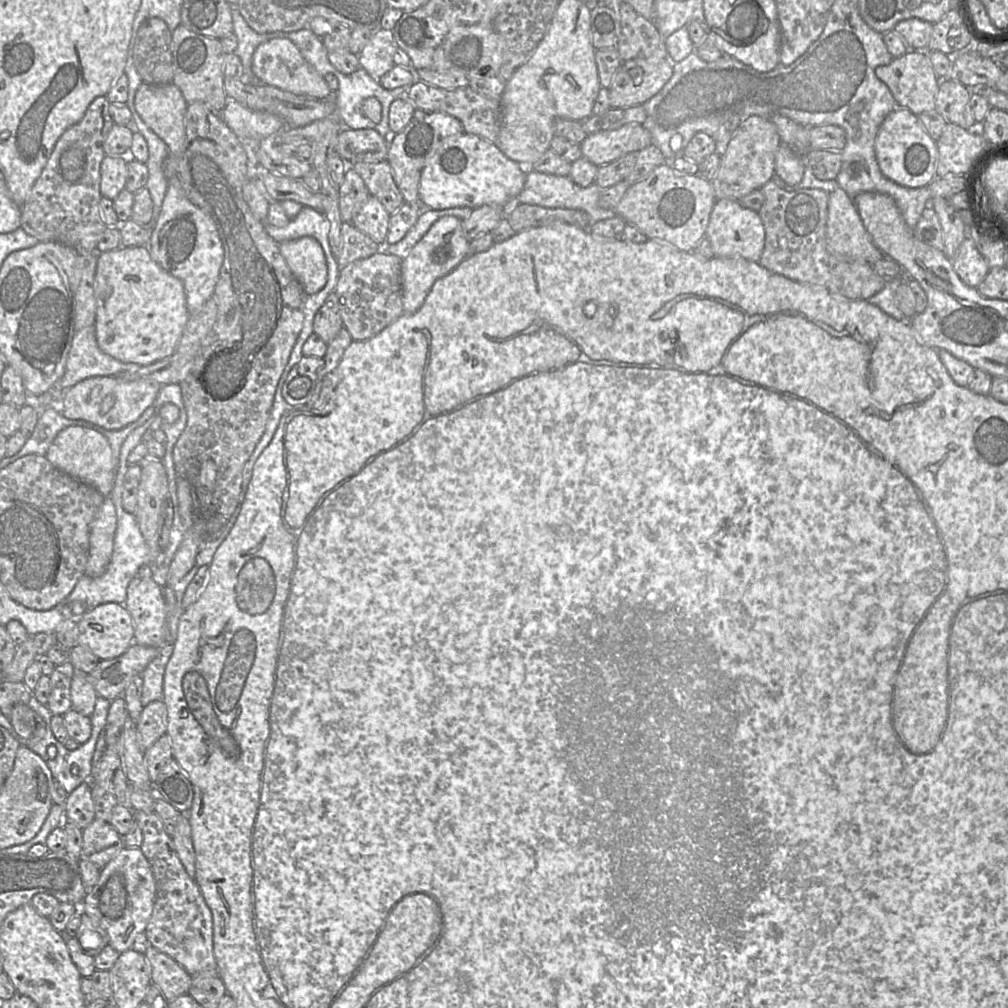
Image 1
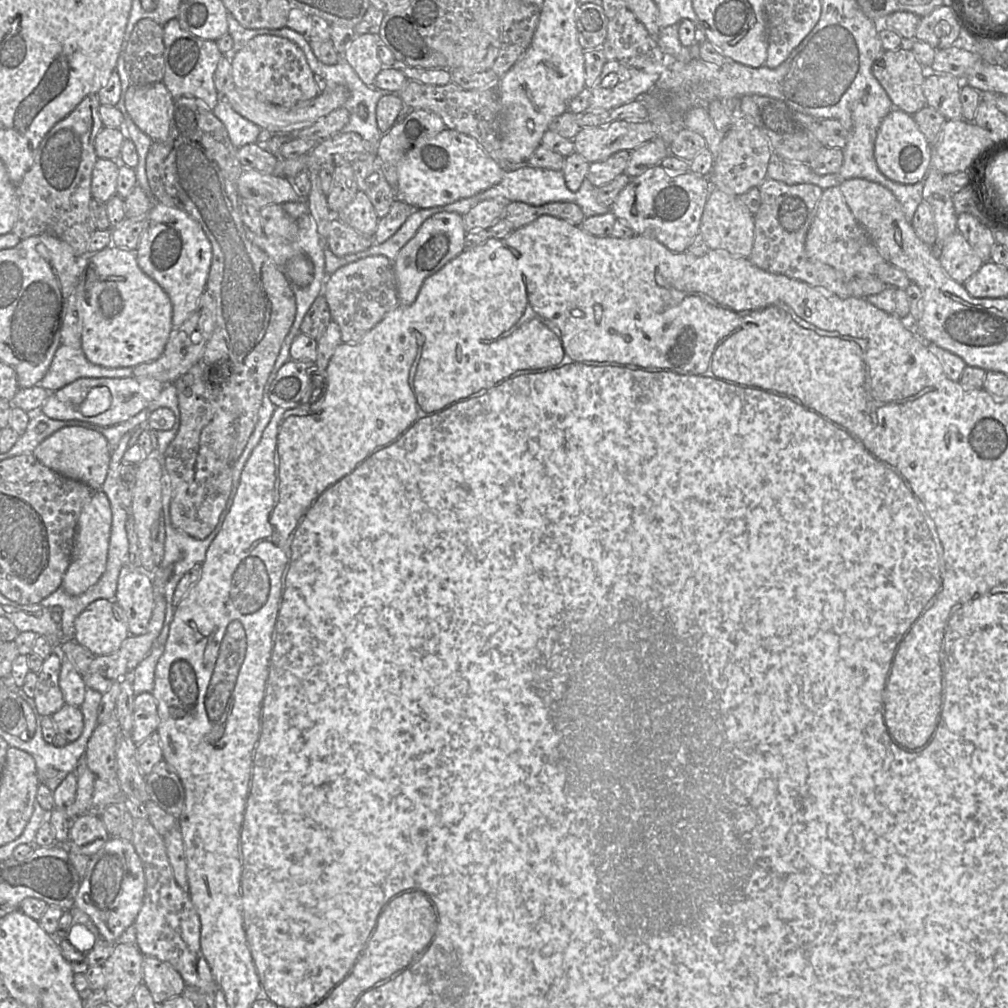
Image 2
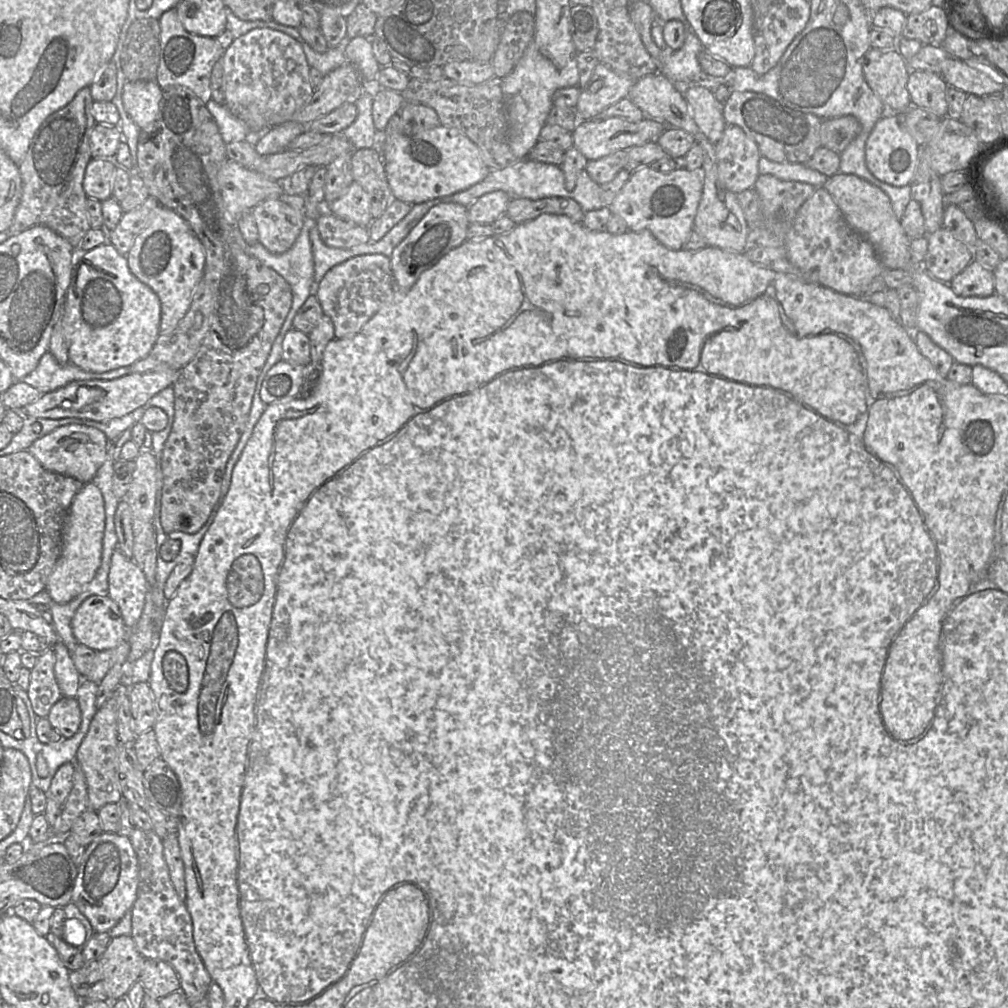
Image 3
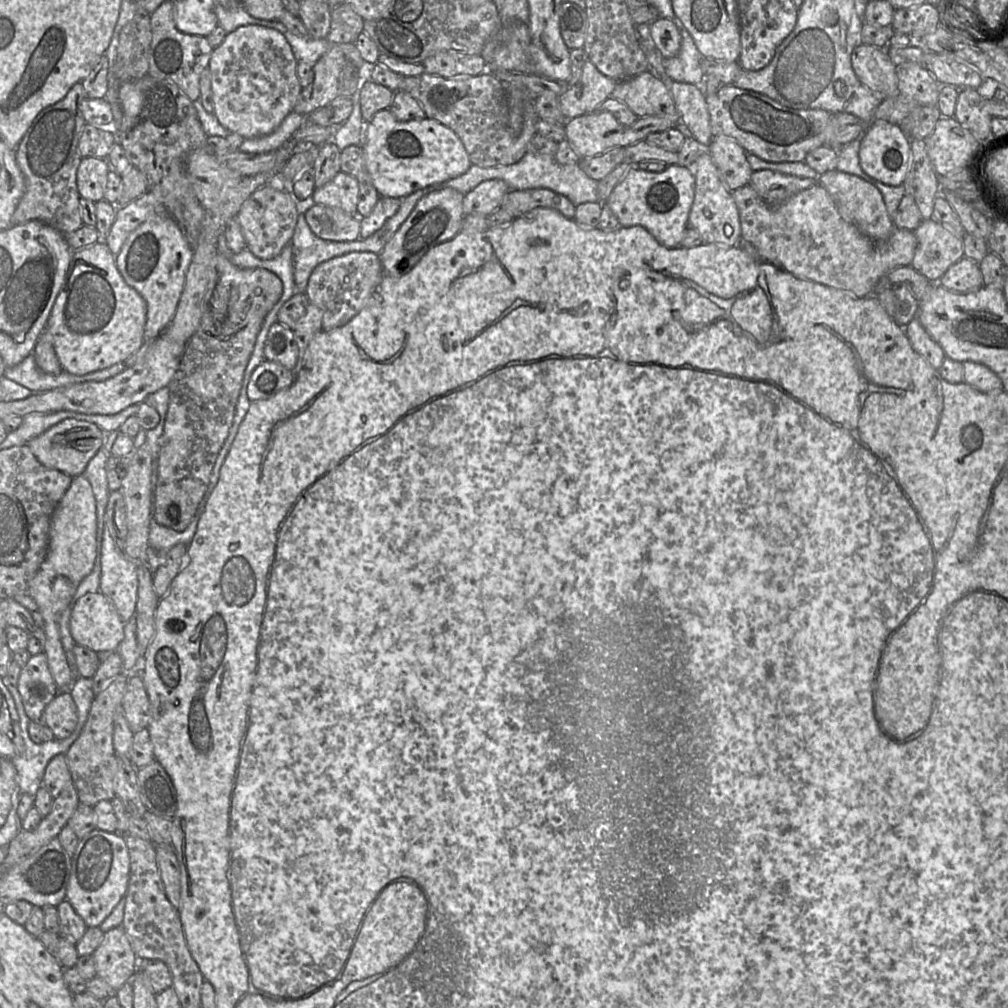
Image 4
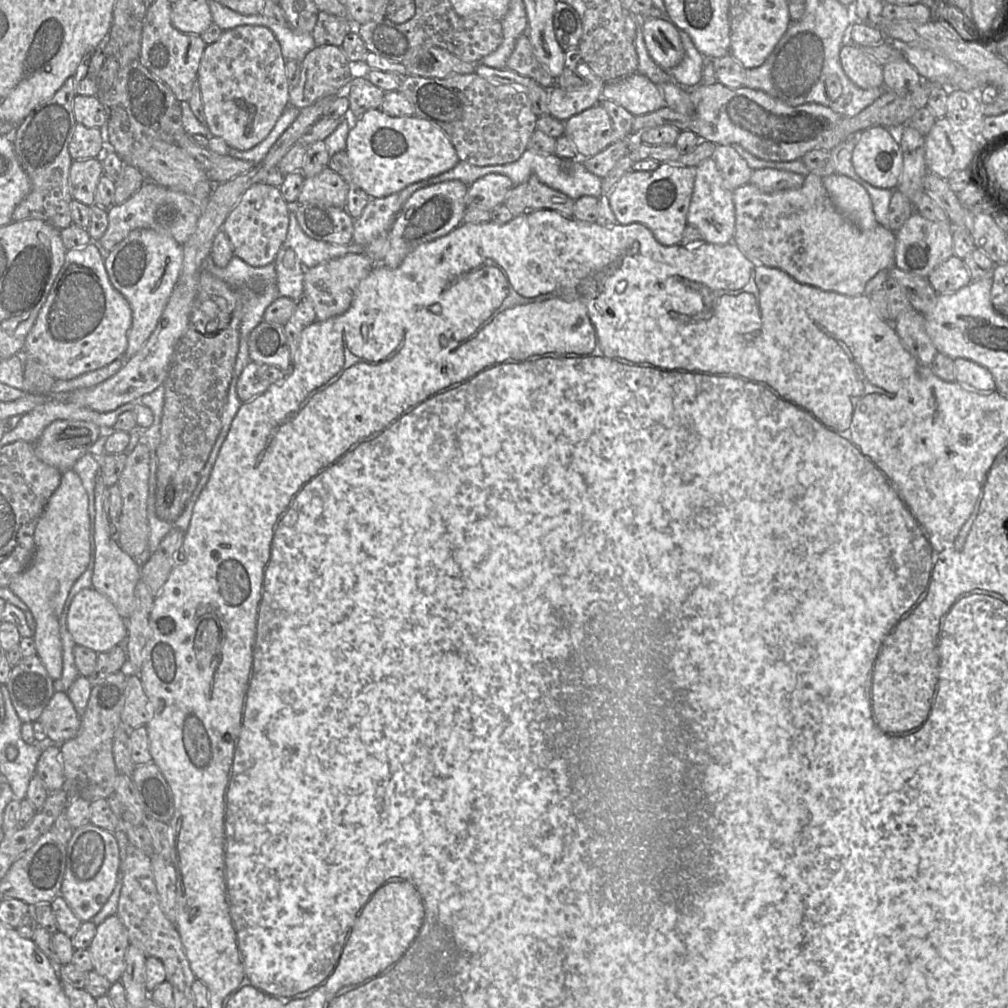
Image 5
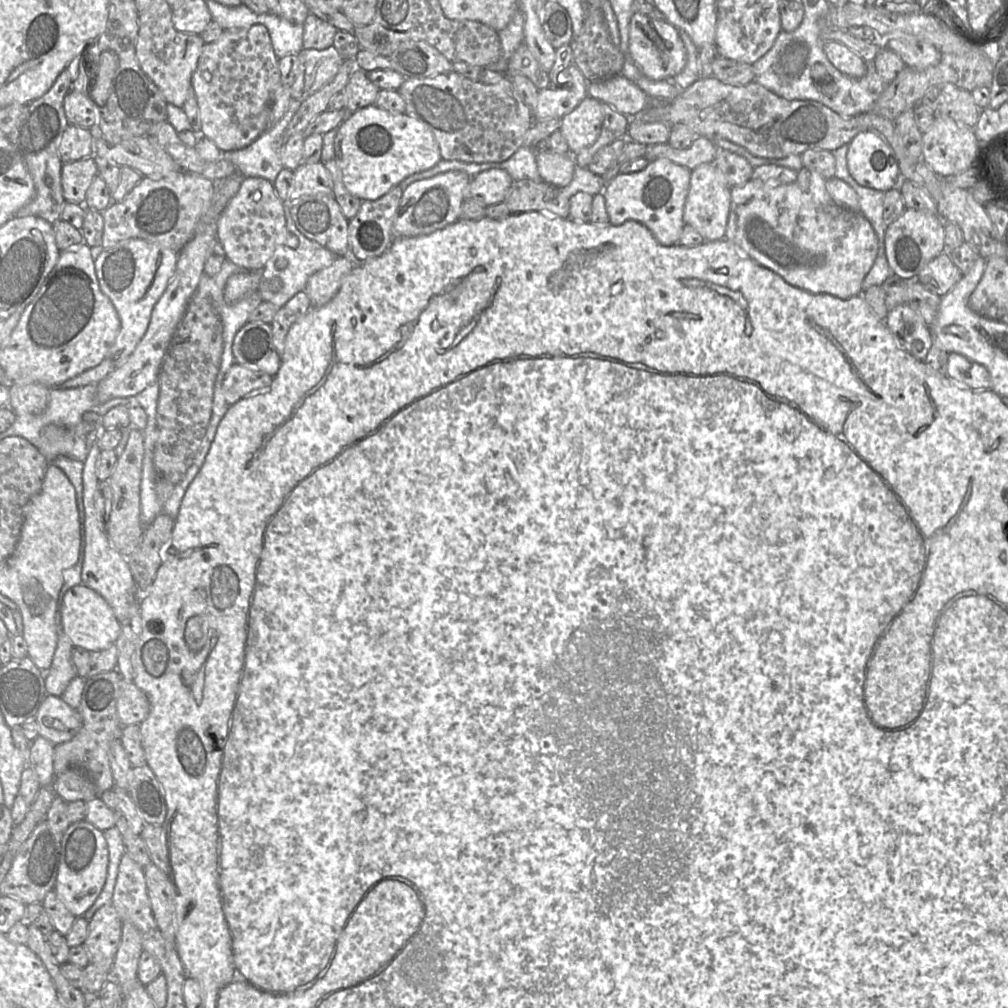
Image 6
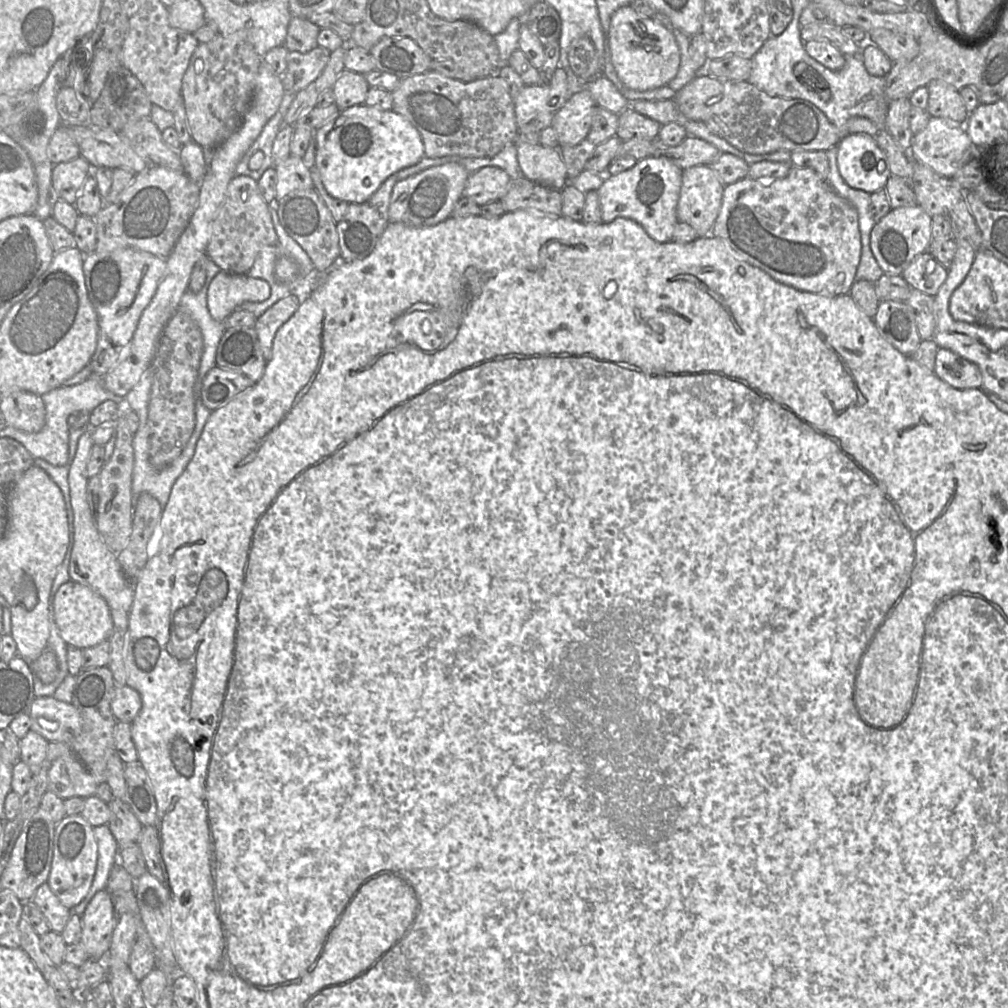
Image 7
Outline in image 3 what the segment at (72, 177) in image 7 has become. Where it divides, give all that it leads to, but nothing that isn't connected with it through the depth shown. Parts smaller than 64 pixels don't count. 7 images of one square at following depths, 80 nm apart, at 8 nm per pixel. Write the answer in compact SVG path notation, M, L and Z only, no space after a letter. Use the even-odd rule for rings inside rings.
M92 158L88 163L83 188L88 198L104 201L112 195L116 166L106 158Z

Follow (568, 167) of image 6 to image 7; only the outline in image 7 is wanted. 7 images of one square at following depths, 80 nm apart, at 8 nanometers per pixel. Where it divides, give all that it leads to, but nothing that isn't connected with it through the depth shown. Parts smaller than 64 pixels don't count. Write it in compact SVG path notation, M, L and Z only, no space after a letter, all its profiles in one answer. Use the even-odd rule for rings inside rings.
M519 134L514 143L523 177L557 190L568 184L567 169L558 149L520 141Z

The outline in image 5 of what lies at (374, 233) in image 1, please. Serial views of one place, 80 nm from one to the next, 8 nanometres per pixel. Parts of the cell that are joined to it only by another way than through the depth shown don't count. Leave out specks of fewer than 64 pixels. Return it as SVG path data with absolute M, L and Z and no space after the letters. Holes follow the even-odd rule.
M325 168L313 177L304 180L297 202L318 201L344 209L349 184L336 172Z

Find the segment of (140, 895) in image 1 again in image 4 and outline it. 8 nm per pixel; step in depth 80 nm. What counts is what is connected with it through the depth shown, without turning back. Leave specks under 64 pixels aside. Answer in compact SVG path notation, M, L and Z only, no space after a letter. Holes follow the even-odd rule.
M96 828L78 840L76 851L71 857L66 900L87 927L99 927L127 892L130 857L125 836Z

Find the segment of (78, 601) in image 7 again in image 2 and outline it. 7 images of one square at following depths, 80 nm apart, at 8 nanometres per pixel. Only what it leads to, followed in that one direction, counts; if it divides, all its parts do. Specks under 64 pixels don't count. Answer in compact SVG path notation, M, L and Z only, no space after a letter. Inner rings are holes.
M114 600L92 602L74 625L74 640L96 656L114 653L130 635L126 614Z

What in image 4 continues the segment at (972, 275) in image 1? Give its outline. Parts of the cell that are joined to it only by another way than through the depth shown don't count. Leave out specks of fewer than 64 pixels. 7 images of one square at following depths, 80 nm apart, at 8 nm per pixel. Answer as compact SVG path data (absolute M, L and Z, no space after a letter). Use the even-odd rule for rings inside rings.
M932 219L922 220L913 233L917 239L917 248L910 266L931 282L938 282L950 266L964 257L963 237L958 237L941 223Z

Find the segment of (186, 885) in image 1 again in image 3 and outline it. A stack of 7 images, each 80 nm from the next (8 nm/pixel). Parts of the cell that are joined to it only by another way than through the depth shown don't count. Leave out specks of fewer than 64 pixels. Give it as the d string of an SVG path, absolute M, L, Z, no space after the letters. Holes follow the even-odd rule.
M133 828L129 840L136 852L139 866L137 898L131 909L130 937L145 959L162 960L170 964L180 979L180 991L188 1002L206 997L213 980L208 973L193 939L193 923L185 901L182 901L170 879L163 855L163 840L154 830Z

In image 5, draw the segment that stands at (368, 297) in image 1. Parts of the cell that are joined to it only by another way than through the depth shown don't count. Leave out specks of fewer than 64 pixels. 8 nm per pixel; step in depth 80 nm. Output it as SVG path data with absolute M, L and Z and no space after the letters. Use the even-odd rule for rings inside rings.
M349 253L307 270L304 276L303 295L312 303L317 321L327 321L345 313L360 283L375 267L373 260L365 253Z

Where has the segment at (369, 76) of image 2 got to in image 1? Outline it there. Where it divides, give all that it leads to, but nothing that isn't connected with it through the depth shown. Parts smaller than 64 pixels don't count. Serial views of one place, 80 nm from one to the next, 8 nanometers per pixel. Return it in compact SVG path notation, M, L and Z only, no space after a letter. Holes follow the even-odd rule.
M379 30L371 36L358 54L361 69L365 70L374 80L380 81L395 66L394 54L397 49L392 30Z

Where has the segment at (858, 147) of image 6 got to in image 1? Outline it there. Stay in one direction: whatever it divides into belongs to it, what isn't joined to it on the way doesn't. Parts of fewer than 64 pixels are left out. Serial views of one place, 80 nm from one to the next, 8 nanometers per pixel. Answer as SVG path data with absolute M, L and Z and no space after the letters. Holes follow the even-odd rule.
M900 107L892 111L883 121L875 139L875 155L882 174L904 187L919 188L929 185L936 177L938 150L936 141L933 140L924 129L919 117L906 107Z

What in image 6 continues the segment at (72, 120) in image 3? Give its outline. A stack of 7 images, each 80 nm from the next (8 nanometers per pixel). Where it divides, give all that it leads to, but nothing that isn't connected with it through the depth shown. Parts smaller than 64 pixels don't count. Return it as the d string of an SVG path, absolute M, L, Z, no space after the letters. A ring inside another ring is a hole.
M68 68L64 69L43 96L23 104L25 109L18 120L18 124L12 132L6 135L22 156L32 176L35 189L32 200L15 215L40 217L50 224L61 220L65 199L61 184L63 162L59 157L58 147L64 131L69 126L63 102L65 96L72 91L72 82L70 71Z

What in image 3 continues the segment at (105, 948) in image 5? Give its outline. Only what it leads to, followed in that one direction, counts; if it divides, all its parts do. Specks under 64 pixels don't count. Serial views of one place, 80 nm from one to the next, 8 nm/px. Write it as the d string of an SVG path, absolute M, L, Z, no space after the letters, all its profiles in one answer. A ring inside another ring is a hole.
M122 935L111 939L99 959L108 1001L114 1002L126 996L139 981L144 960L130 936Z

